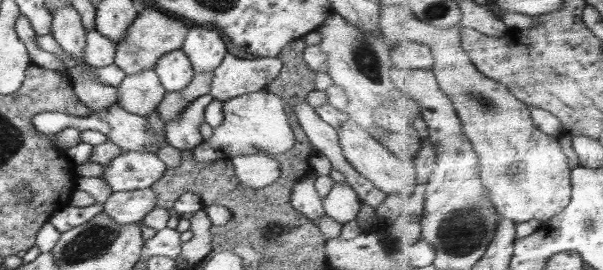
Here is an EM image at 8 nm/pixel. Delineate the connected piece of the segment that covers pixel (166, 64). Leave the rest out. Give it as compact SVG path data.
M179 49L168 52L156 63L154 70L166 93L179 92L186 89L194 76L192 63L186 54Z

